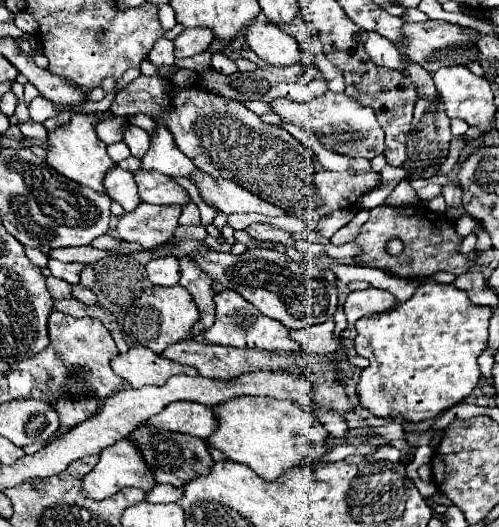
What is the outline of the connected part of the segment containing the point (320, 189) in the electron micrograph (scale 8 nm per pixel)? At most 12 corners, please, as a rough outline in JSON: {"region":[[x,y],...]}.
{"region":[[140,75],[110,111],[164,123],[198,169],[300,217],[352,207],[374,171],[324,171],[240,101]]}

